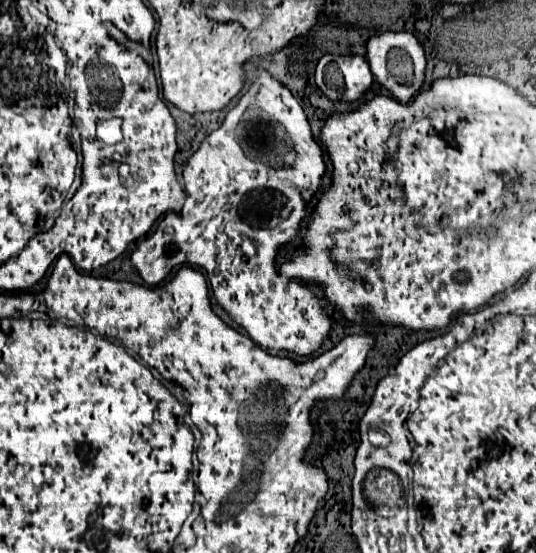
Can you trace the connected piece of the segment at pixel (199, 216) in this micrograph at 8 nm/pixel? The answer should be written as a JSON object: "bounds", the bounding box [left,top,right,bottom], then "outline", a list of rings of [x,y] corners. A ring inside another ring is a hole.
{"bounds":[132,68,330,354],"outline":[[[256,68],[256,80],[250,84],[248,92],[238,100],[238,104],[228,110],[226,118],[214,130],[206,140],[200,144],[200,148],[190,156],[186,168],[184,168],[184,192],[186,200],[180,212],[166,212],[160,220],[156,232],[152,238],[144,240],[134,252],[132,252],[132,264],[140,272],[146,284],[154,286],[162,282],[172,268],[190,264],[200,266],[208,274],[208,280],[214,288],[214,296],[218,298],[220,306],[250,334],[250,338],[262,346],[272,350],[288,350],[296,354],[310,354],[328,336],[330,330],[330,318],[322,312],[320,298],[314,296],[314,292],[296,280],[284,280],[278,276],[274,266],[274,256],[280,244],[290,242],[298,236],[302,218],[306,216],[306,204],[310,202],[312,194],[320,188],[320,178],[326,170],[326,164],[322,160],[322,148],[314,140],[310,132],[310,124],[306,120],[306,114],[294,94],[284,88],[282,82],[278,82],[270,72],[264,68]],[[258,86],[264,86],[264,110],[282,122],[282,126],[288,132],[288,138],[292,140],[292,160],[286,162],[282,168],[272,168],[264,162],[256,162],[248,158],[242,150],[242,146],[236,140],[236,126],[248,108],[252,100],[256,100],[254,92]]]}

